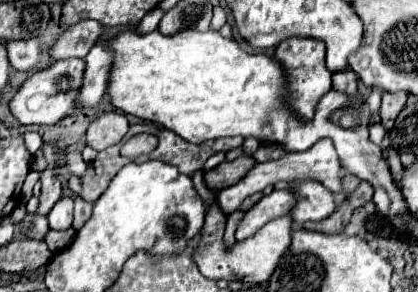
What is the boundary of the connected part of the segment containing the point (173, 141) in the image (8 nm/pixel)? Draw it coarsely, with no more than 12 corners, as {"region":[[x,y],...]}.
{"region":[[150,122],[130,126],[126,140],[150,132],[160,142],[144,160],[182,172],[202,170],[208,156],[242,146],[242,136],[190,144]]}

